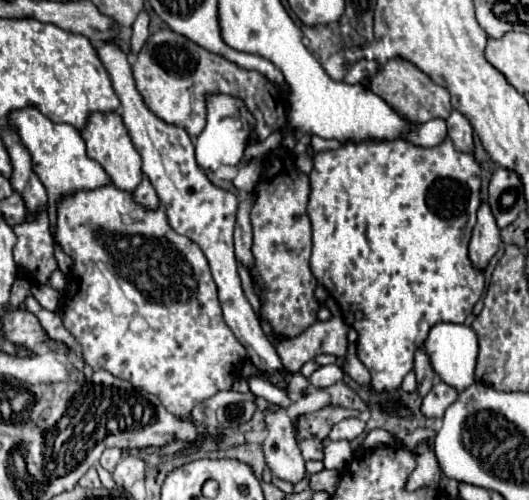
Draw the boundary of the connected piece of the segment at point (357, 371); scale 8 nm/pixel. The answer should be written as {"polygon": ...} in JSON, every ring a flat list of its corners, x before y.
{"polygon":[[350,344,348,348,348,356,346,356,346,366,344,372,354,378,358,384,370,384,370,372,362,366,362,362,356,358,356,348,354,344]]}

